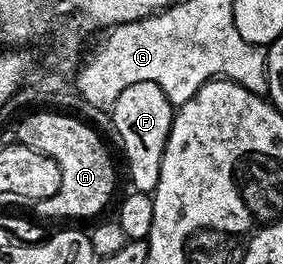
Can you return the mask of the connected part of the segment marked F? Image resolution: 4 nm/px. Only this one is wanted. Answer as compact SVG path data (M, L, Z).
M152 82L129 84L121 96L117 96L109 117L115 121L115 130L119 133L119 142L123 145L123 154L127 157L127 170L131 173L131 182L141 194L151 194L157 188L161 176L161 156L169 140L173 107L171 102Z

